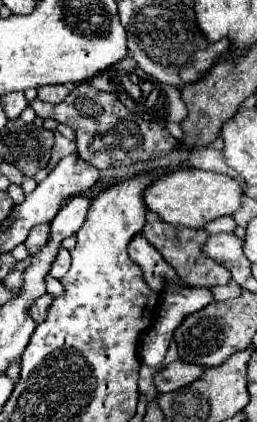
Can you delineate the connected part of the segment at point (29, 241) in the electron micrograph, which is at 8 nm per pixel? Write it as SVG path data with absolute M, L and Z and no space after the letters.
M38 224L30 230L28 238L26 238L26 246L32 254L36 254L38 250L42 250L42 246L46 246L46 242L50 240L50 224Z

